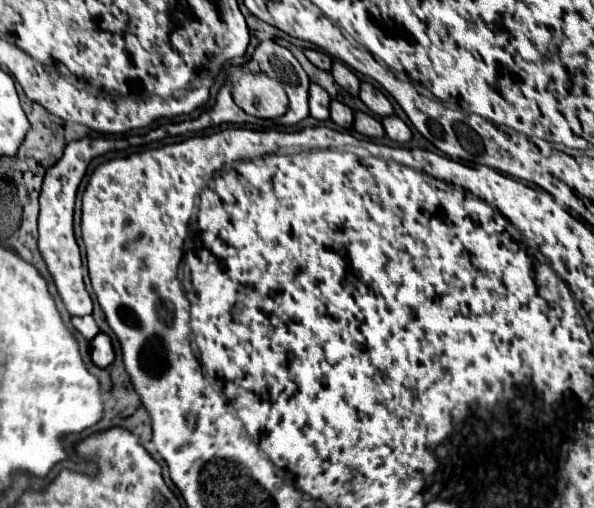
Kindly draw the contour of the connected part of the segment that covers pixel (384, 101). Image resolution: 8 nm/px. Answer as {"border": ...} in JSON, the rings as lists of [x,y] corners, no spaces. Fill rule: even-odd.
{"border":[[[362,82],[362,84],[360,84],[360,100],[362,100],[374,114],[378,114],[378,116],[382,116],[382,118],[394,114],[394,108],[392,108],[390,100],[388,100],[378,88],[374,88],[374,86],[368,84],[368,82]]]}

